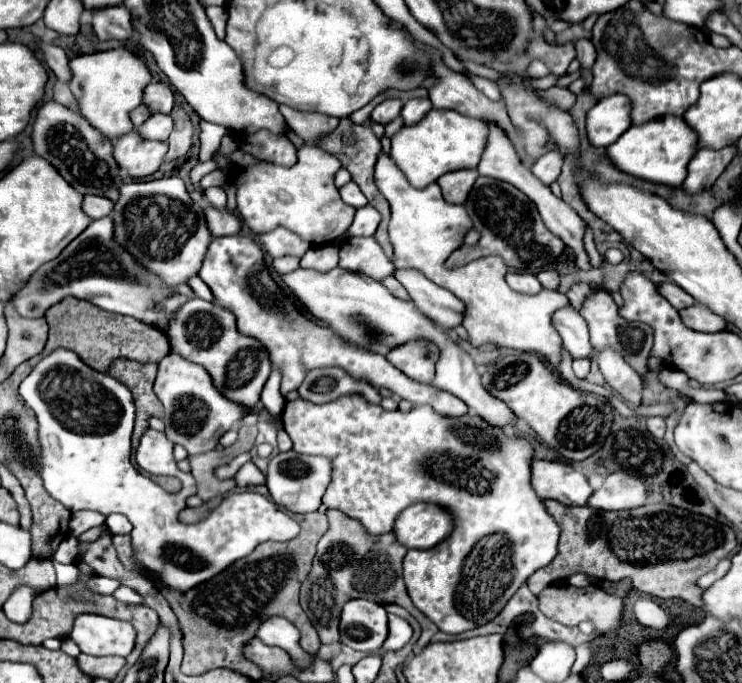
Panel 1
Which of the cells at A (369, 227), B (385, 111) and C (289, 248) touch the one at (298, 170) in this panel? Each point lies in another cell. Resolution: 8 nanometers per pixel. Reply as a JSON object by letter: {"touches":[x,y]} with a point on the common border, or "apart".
{"A":{"touches":[350,223]},"B":"apart","C":{"touches":[288,230]}}

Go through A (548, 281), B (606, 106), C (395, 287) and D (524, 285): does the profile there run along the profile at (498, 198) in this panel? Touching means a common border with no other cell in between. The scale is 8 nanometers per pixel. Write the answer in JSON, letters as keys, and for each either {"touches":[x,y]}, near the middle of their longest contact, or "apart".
{"A":{"touches":[544,267]},"B":"apart","C":"apart","D":{"touches":[517,268]}}

